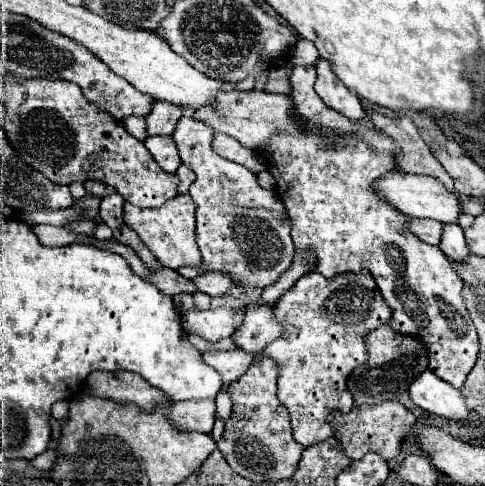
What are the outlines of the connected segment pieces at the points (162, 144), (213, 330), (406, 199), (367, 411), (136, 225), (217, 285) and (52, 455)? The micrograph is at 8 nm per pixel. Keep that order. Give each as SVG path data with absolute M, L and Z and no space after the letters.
M151 136L151 138L145 138L143 144L147 146L147 150L153 154L157 164L165 172L175 172L179 168L181 158L171 136Z
M193 308L183 316L183 324L187 332L197 332L197 336L205 338L207 342L219 342L221 338L229 338L235 332L235 308L215 308L215 310L197 310Z
M393 170L373 182L375 194L389 202L395 210L403 212L405 216L413 218L431 218L439 222L457 222L461 216L461 200L455 194L449 194L441 182L435 182L435 178L429 176L415 176L415 174L401 174L399 170Z
M383 402L377 406L353 408L349 414L335 414L335 418L329 418L329 422L335 424L335 438L341 444L339 448L351 460L359 460L367 452L375 452L383 460L391 460L391 458L397 458L399 448L401 448L401 440L413 428L415 416L399 402Z
M177 194L169 198L161 208L137 208L133 204L125 204L127 224L139 234L139 238L147 244L147 248L155 254L155 258L163 266L199 266L201 252L195 242L195 204L189 194Z
M207 272L193 282L199 288L199 292L205 292L209 296L223 296L233 286L233 280L221 272Z
M45 450L43 454L39 454L37 458L31 460L31 466L37 470L49 470L55 464L55 458L57 458L55 450Z

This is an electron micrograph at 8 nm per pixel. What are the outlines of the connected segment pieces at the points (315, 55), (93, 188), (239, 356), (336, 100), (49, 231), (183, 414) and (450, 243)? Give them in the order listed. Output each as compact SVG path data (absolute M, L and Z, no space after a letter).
M299 38L297 40L297 46L293 48L293 54L291 54L291 64L315 64L319 60L319 52L317 52L317 48L315 48L315 44L313 42L309 42L309 40L305 40L305 38Z
M89 180L89 182L85 182L83 186L85 186L87 194L91 194L91 196L97 196L97 198L105 198L105 196L111 196L111 194L115 194L115 190L113 190L111 186L103 184L103 182Z
M227 350L227 352L203 352L203 362L211 368L215 368L223 382L231 384L235 378L245 374L249 362L253 360L253 354L245 354L243 350Z
M321 58L315 68L317 68L315 92L325 102L325 106L347 116L349 120L363 120L367 114L361 106L361 100L333 74L329 62Z
M37 224L31 228L43 246L67 246L67 244L73 244L79 240L89 242L89 238L79 236L67 228L57 228L57 226L49 226L49 224Z
M183 400L171 406L171 422L183 430L197 430L209 434L213 430L213 414L215 414L215 400Z
M445 224L443 234L441 234L441 244L439 248L447 254L451 260L465 260L469 256L465 236L459 224Z

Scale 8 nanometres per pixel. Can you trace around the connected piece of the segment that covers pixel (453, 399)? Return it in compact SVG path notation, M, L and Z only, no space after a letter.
M431 370L421 372L413 384L409 386L411 400L421 406L425 412L453 418L453 420L467 420L469 412L465 410L465 402L461 402L461 392L453 388L449 382L437 378Z

